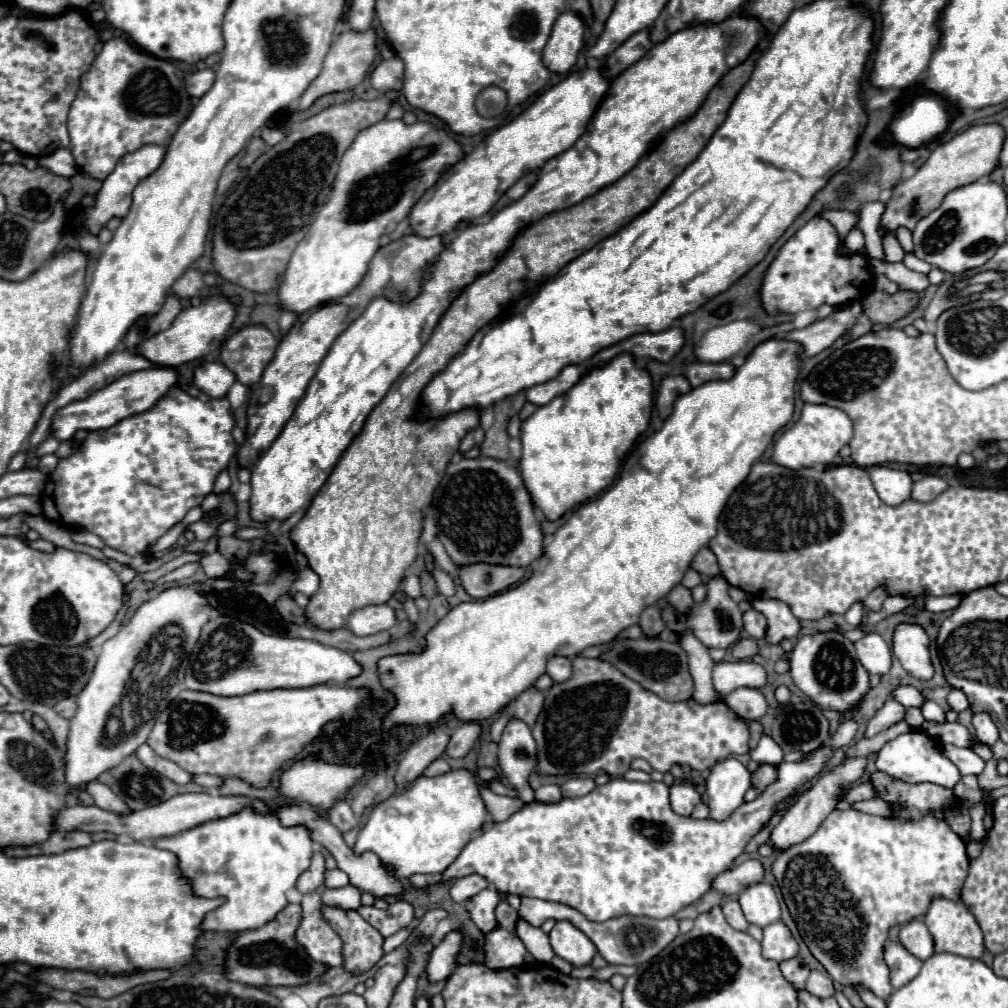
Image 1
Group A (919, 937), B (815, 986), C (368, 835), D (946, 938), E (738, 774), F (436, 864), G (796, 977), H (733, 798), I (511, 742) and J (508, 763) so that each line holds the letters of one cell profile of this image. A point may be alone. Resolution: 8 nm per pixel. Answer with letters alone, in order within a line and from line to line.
A
B
C F
D
E H
G
I J

